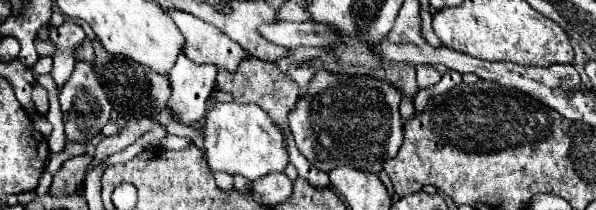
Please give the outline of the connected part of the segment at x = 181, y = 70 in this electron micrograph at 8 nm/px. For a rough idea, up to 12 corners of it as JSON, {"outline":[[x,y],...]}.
{"outline":[[177,59],[167,109],[177,123],[205,115],[213,67]]}

